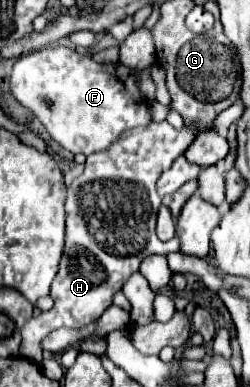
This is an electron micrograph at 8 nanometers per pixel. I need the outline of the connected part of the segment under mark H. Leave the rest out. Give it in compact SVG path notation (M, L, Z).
M167 121L151 123L147 127L125 131L107 151L87 157L83 175L67 189L67 241L59 273L51 285L55 305L51 311L33 317L20 329L20 357L40 364L43 361L41 341L51 331L59 327L81 329L93 319L97 321L111 305L113 293L121 289L123 279L131 277L147 255L179 251L177 237L163 243L155 235L155 217L161 207L155 183L163 169L169 169L171 163L191 145L195 135L197 133L191 127L177 131Z

